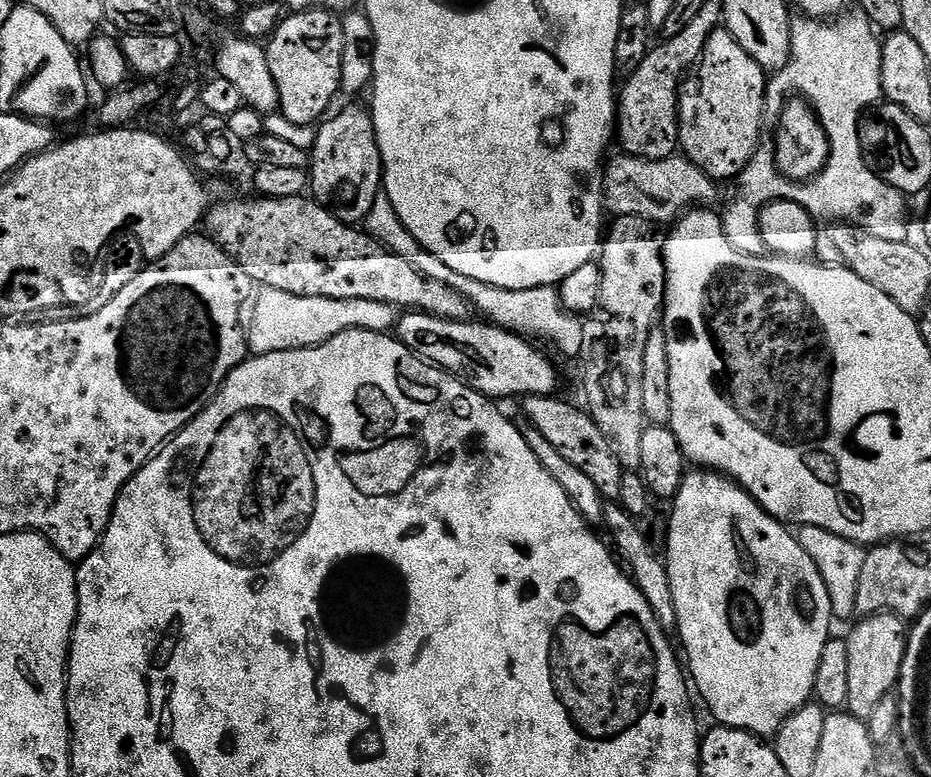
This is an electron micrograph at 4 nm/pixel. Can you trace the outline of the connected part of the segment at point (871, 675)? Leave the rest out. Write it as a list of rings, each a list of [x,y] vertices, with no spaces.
[[[882,612],[859,622],[861,624],[846,636],[850,650],[850,698],[846,708],[851,715],[867,722],[878,702],[882,702],[882,698],[897,687],[908,641],[905,621],[891,612]]]

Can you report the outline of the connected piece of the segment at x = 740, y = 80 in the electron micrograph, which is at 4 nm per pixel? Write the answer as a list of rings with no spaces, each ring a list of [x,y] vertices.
[[[721,26],[710,34],[695,72],[696,76],[689,75],[680,86],[679,151],[713,180],[735,181],[760,141],[764,91],[768,89],[766,69],[758,66],[738,46],[738,38]]]

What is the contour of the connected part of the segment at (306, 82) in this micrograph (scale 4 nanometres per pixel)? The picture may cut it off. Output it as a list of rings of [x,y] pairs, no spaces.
[[[308,8],[304,12],[293,11],[291,14],[285,15],[276,26],[276,31],[272,33],[266,44],[268,53],[268,61],[270,62],[270,74],[274,74],[274,86],[278,86],[278,98],[280,99],[279,115],[288,119],[289,125],[293,124],[316,124],[323,121],[329,115],[332,103],[335,102],[336,96],[341,95],[340,79],[342,78],[342,26],[340,25],[341,17],[334,12],[328,12],[325,8]]]

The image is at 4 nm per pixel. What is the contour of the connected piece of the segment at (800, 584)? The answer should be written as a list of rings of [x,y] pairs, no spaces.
[[[692,470],[687,473],[680,487],[680,493],[671,501],[672,521],[668,524],[668,577],[670,578],[670,594],[674,594],[674,610],[676,611],[676,632],[684,643],[683,655],[686,657],[686,668],[690,673],[691,683],[700,691],[706,707],[712,711],[717,725],[725,728],[737,728],[743,732],[751,732],[761,738],[775,737],[776,731],[803,704],[813,699],[814,674],[818,674],[818,662],[822,658],[822,646],[833,635],[834,617],[830,606],[830,594],[826,590],[826,582],[822,582],[822,574],[818,574],[818,566],[810,559],[810,554],[802,550],[799,539],[792,536],[787,527],[775,520],[764,507],[744,491],[739,484],[727,476],[711,470]]]

